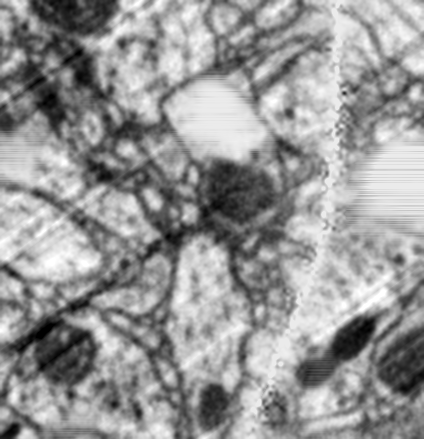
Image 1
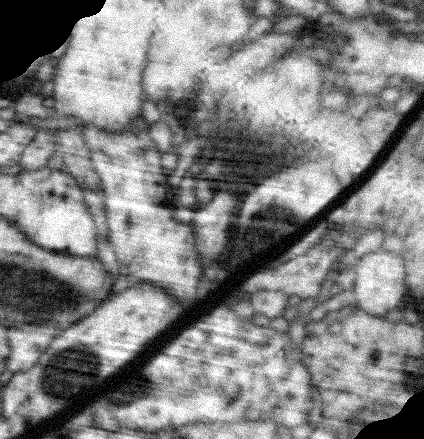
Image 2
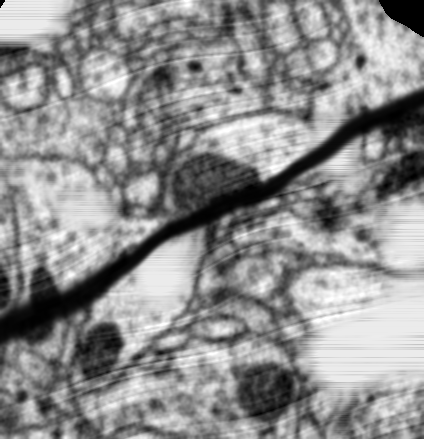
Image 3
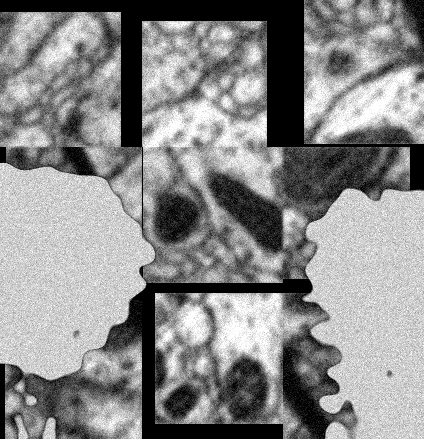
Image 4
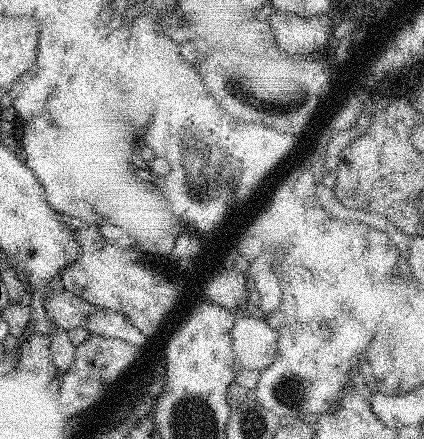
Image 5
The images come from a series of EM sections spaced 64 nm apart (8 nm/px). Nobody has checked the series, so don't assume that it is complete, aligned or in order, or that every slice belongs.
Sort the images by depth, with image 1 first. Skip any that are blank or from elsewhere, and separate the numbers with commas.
1, 3, 4, 2, 5

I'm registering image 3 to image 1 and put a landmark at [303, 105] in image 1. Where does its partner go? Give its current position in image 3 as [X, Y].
[208, 83]

